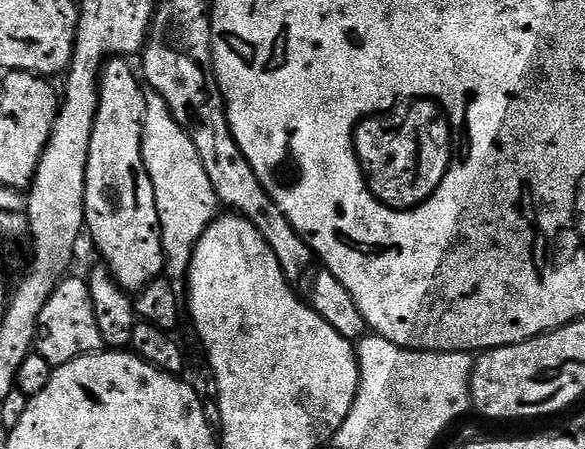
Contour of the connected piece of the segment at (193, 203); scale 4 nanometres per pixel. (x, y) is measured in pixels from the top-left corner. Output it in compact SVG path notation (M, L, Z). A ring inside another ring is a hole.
M153 92L146 95L146 118L142 122L142 155L144 168L148 168L148 176L152 180L152 192L156 192L156 212L160 216L164 248L164 274L170 280L182 280L190 271L190 261L200 236L204 236L215 218L219 217L220 203L212 188L212 180L208 180L208 172L204 172L204 164L200 164L200 152L196 152L196 144L192 144L188 132L184 132L182 125L172 116L164 99Z

